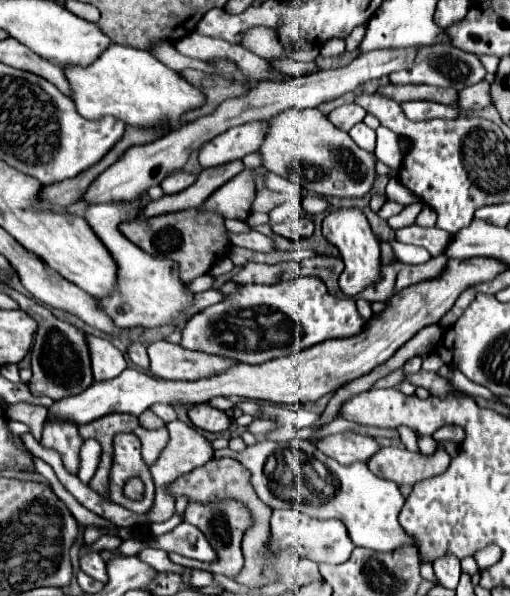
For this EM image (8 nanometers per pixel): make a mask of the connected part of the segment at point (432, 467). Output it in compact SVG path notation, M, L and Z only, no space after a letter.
M380 448L368 462L372 474L384 480L392 480L398 486L414 486L422 480L440 476L450 464L450 456L438 450L432 456L410 454L406 448Z

